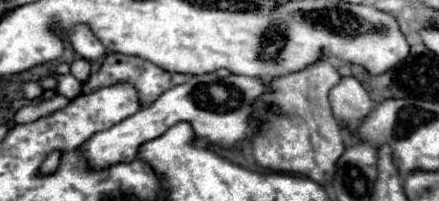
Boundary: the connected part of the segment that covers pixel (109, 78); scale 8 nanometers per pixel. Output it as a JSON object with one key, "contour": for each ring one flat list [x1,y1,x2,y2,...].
{"contour":[[107,54,101,70,91,74,89,82,83,84,83,92,89,94,101,86,111,86,125,80,137,86,143,106,153,104,171,86,171,74,147,60,125,54]]}

